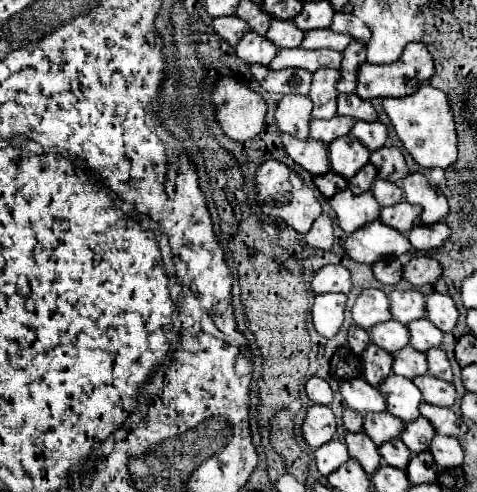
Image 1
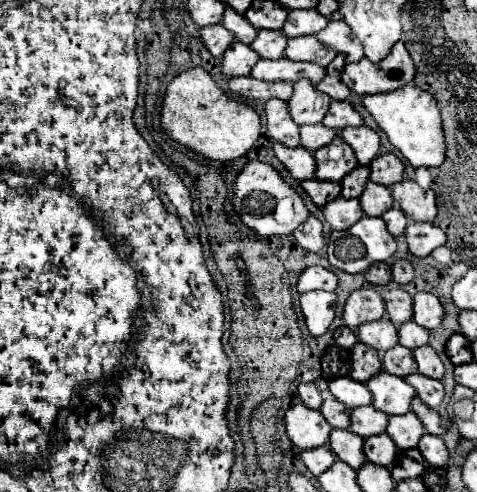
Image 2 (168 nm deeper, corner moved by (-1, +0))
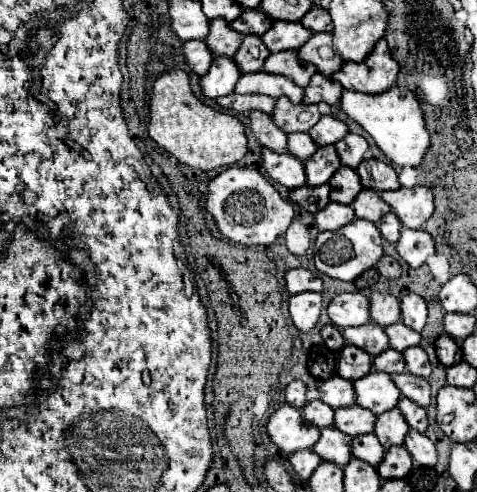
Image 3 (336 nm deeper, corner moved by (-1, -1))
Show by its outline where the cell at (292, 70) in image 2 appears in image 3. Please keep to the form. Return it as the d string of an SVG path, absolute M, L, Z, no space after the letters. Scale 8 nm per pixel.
M262 71L258 73L248 73L248 75L242 75L240 81L236 83L236 89L234 93L242 93L242 95L252 95L252 93L258 93L258 95L268 95L268 97L288 97L294 105L302 101L302 93L304 89L298 89L292 81L286 81L286 77L270 77Z

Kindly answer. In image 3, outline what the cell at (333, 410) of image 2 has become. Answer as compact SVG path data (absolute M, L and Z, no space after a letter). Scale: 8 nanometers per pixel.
M310 401L302 407L302 417L316 425L318 429L324 427L332 427L334 425L334 409L330 409L328 405L324 405L322 401Z

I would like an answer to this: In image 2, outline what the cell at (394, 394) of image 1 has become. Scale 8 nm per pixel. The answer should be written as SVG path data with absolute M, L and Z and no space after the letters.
M380 372L380 374L372 376L366 382L366 386L374 396L372 406L376 410L386 412L388 416L404 414L410 410L410 402L414 398L414 388L410 388L410 384L406 384L404 378L388 374L388 372Z

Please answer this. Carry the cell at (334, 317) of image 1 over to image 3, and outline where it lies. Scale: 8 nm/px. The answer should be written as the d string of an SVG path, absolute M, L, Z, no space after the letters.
M298 293L288 299L288 311L292 321L300 331L310 331L322 309L322 295L320 293Z

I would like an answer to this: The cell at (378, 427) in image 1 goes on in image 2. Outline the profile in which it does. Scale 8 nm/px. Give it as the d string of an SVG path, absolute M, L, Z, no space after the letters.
M362 406L362 408L354 408L350 414L350 430L354 434L360 434L362 438L370 438L370 436L378 436L386 432L386 424L388 424L388 416L384 412L378 412L372 406Z

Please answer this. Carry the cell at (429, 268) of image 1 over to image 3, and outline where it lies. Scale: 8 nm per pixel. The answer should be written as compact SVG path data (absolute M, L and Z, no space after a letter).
M384 255L378 263L376 263L376 269L380 275L384 275L386 279L398 279L400 277L400 263L396 257L390 257L390 255Z

